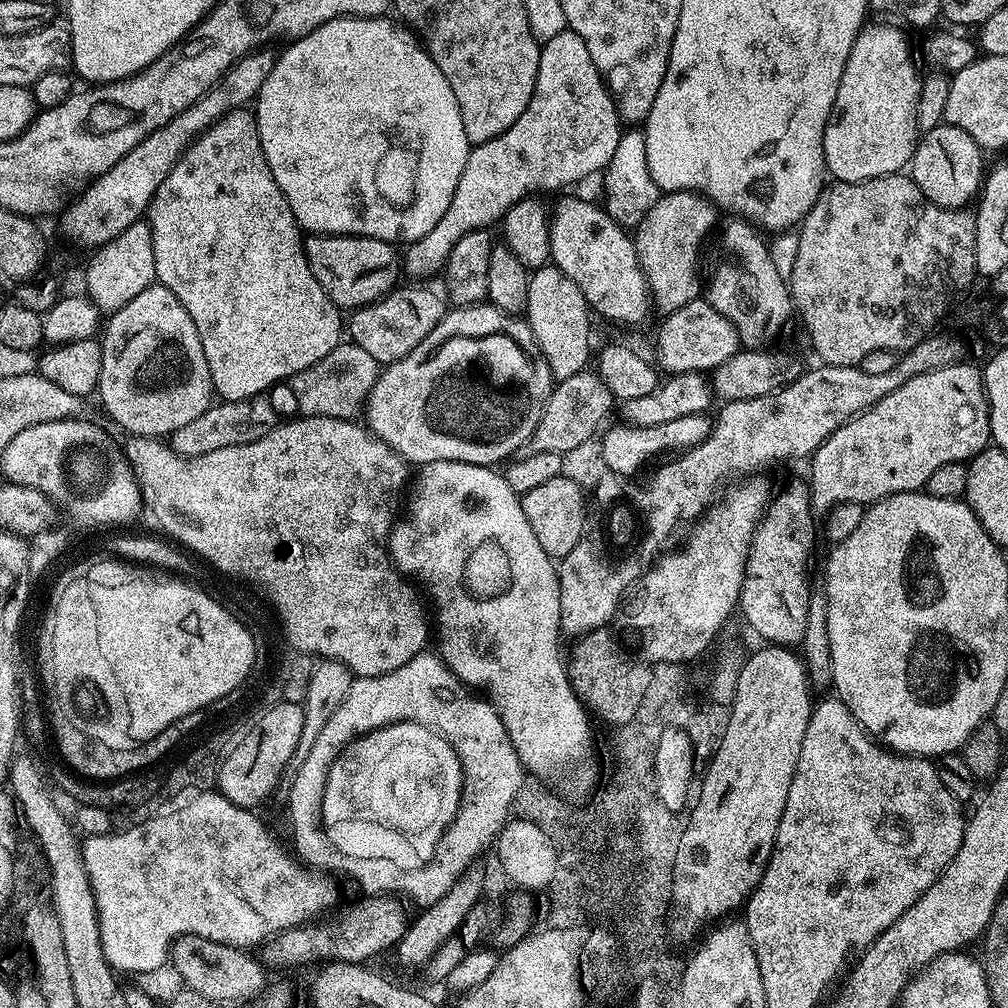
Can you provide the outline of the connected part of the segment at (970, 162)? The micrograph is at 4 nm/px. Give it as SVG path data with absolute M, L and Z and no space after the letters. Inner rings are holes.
M941 122L936 128L929 128L916 141L912 155L910 175L930 202L940 208L964 208L967 200L981 191L986 176L982 149L966 130L958 130L954 125Z

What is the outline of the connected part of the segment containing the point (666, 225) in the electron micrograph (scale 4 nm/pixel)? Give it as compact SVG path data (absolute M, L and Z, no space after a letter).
M665 192L661 194L634 228L634 243L640 259L640 266L648 277L650 300L660 314L667 314L686 306L686 302L697 299L702 292L702 280L696 273L696 263L700 260L700 243L708 236L708 231L716 224L717 209L711 200L699 192Z

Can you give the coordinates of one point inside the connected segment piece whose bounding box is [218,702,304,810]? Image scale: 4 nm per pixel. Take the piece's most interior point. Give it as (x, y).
(254, 771)

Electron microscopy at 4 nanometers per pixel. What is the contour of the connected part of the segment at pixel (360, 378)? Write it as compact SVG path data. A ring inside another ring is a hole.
M342 342L326 358L314 362L306 370L290 378L292 396L296 399L297 413L300 416L329 416L339 420L352 420L361 415L362 405L378 375L378 365L362 346Z

